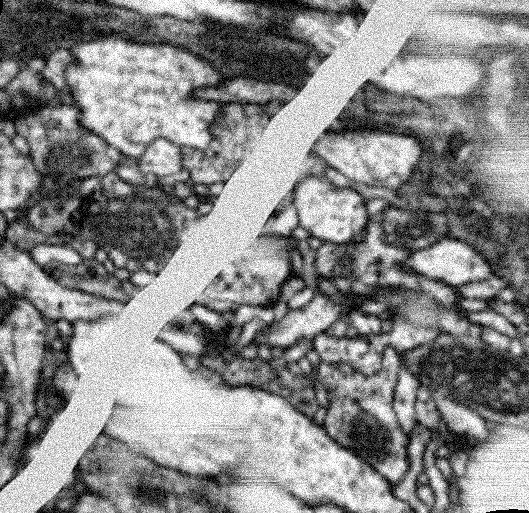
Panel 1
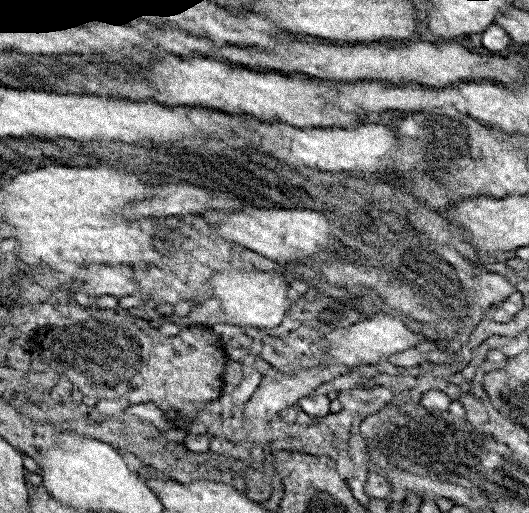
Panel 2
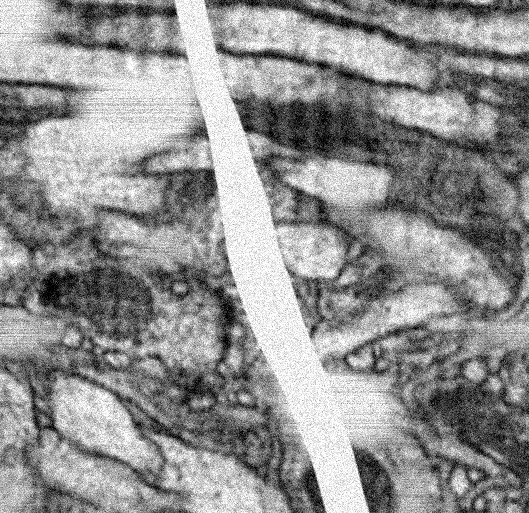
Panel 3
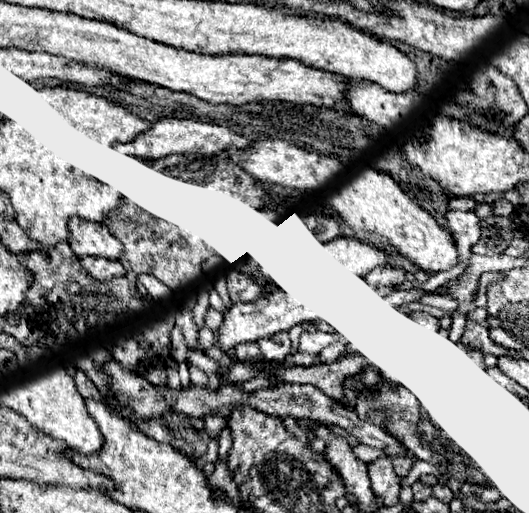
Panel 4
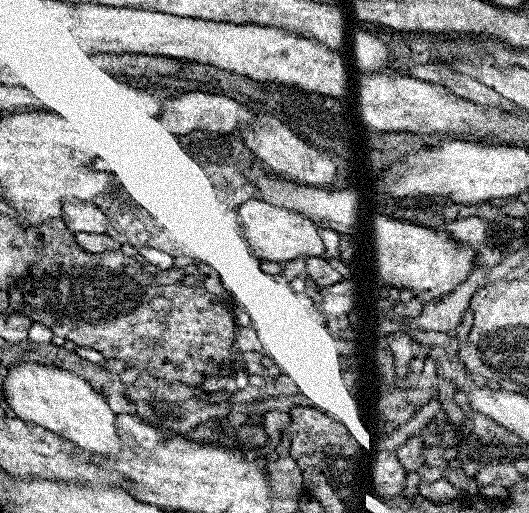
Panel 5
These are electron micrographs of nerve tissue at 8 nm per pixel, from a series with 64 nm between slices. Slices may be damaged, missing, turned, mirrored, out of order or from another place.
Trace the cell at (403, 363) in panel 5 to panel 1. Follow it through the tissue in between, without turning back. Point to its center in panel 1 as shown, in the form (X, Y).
(494, 340)

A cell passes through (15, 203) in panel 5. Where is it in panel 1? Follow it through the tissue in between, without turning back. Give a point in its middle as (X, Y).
(133, 93)

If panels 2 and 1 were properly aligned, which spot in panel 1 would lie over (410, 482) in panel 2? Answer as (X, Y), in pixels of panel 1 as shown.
(457, 413)

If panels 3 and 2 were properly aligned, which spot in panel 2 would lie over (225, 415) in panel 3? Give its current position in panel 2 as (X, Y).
(224, 453)

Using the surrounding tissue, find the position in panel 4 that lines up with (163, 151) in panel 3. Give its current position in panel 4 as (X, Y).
(153, 134)

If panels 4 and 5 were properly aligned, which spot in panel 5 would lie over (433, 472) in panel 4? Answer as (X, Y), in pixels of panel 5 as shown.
(442, 456)

